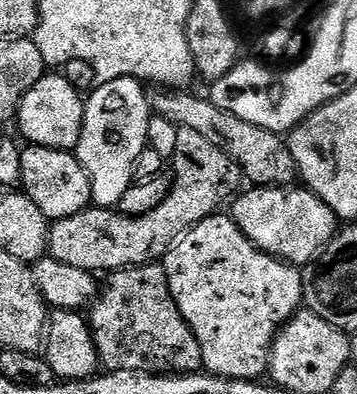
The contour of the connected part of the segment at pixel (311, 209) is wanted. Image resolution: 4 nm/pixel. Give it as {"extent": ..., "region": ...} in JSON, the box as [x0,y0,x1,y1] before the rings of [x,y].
{"extent":[230,185,338,265],"region":[[[300,185],[283,187],[249,186],[231,200],[230,218],[259,249],[293,265],[307,265],[324,250],[338,230],[336,215],[312,191]]]}

